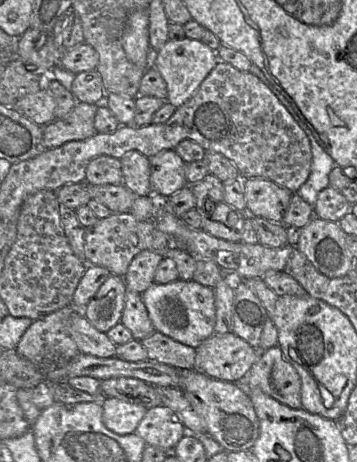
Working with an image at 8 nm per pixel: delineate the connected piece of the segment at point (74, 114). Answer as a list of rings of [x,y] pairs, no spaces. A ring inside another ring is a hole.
[[[77,102],[73,110],[63,118],[43,126],[43,146],[48,150],[67,142],[85,140],[97,133],[94,126],[98,104]]]

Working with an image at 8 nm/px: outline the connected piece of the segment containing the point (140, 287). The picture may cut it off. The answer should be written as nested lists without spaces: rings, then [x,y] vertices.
[[[143,250],[131,261],[124,281],[127,289],[139,294],[144,293],[153,283],[158,265],[166,253]]]

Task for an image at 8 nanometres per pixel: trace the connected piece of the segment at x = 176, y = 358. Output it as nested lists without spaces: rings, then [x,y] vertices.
[[[155,331],[141,342],[150,360],[182,370],[196,369],[196,350],[191,346],[182,344],[159,331]]]

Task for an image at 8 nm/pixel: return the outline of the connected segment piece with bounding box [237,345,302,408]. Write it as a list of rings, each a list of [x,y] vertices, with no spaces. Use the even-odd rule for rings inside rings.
[[[278,345],[259,352],[258,359],[237,384],[244,389],[258,388],[291,408],[302,408],[301,378]]]

